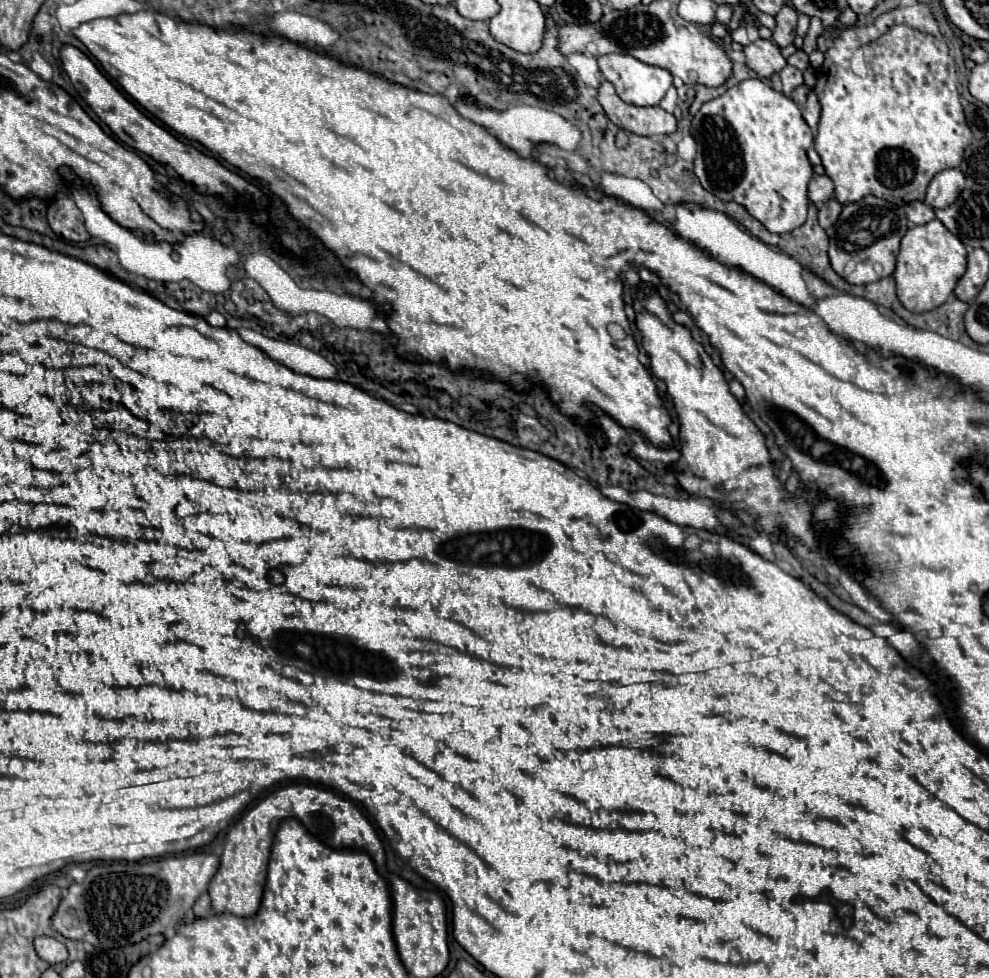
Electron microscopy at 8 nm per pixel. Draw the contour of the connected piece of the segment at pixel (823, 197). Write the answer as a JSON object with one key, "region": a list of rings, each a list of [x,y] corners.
{"region":[[[813,175],[809,183],[809,199],[813,203],[825,203],[833,197],[833,181],[827,175]]]}

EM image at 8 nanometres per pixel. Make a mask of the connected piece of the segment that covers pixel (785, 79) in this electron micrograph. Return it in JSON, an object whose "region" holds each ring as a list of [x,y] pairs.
{"region":[[[787,65],[781,73],[781,83],[783,83],[783,95],[791,95],[791,91],[799,85],[803,85],[803,73],[797,67]]]}

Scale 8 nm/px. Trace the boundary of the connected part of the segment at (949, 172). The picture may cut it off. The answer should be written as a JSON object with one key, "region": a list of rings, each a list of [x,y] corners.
{"region":[[[943,169],[931,179],[927,187],[925,203],[941,209],[949,207],[959,197],[963,185],[965,185],[965,177],[959,169]]]}

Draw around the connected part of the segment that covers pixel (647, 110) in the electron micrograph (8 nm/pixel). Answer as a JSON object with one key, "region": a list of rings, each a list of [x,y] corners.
{"region":[[[603,81],[597,95],[601,107],[605,109],[607,117],[621,129],[627,129],[637,135],[657,135],[657,133],[673,133],[677,129],[677,121],[671,113],[663,111],[661,107],[637,107],[629,105],[619,99],[613,85]]]}

